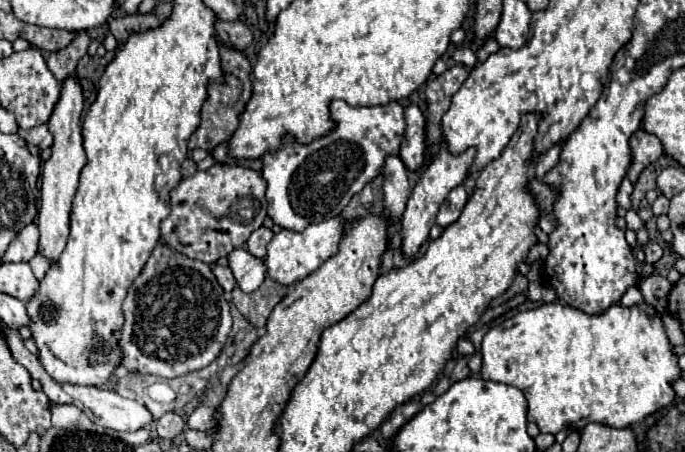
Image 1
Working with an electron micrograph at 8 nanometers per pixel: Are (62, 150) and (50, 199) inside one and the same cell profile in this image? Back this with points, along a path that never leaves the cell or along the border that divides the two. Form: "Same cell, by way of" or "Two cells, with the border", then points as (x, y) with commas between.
Same cell, by way of (50, 196)

